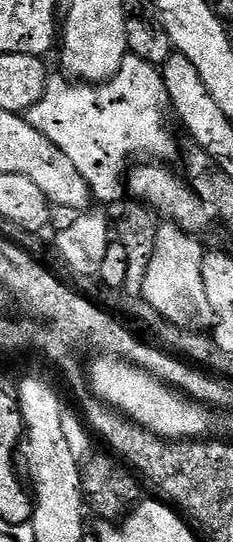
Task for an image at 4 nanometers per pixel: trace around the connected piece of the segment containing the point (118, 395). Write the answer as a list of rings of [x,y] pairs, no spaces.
[[[105,354],[91,366],[87,378],[91,380],[94,397],[106,406],[112,406],[119,414],[131,419],[145,430],[170,440],[205,440],[209,434],[210,407],[203,402],[195,402],[187,394],[182,394],[169,383],[161,381],[153,374],[131,362],[120,360],[116,355]]]

